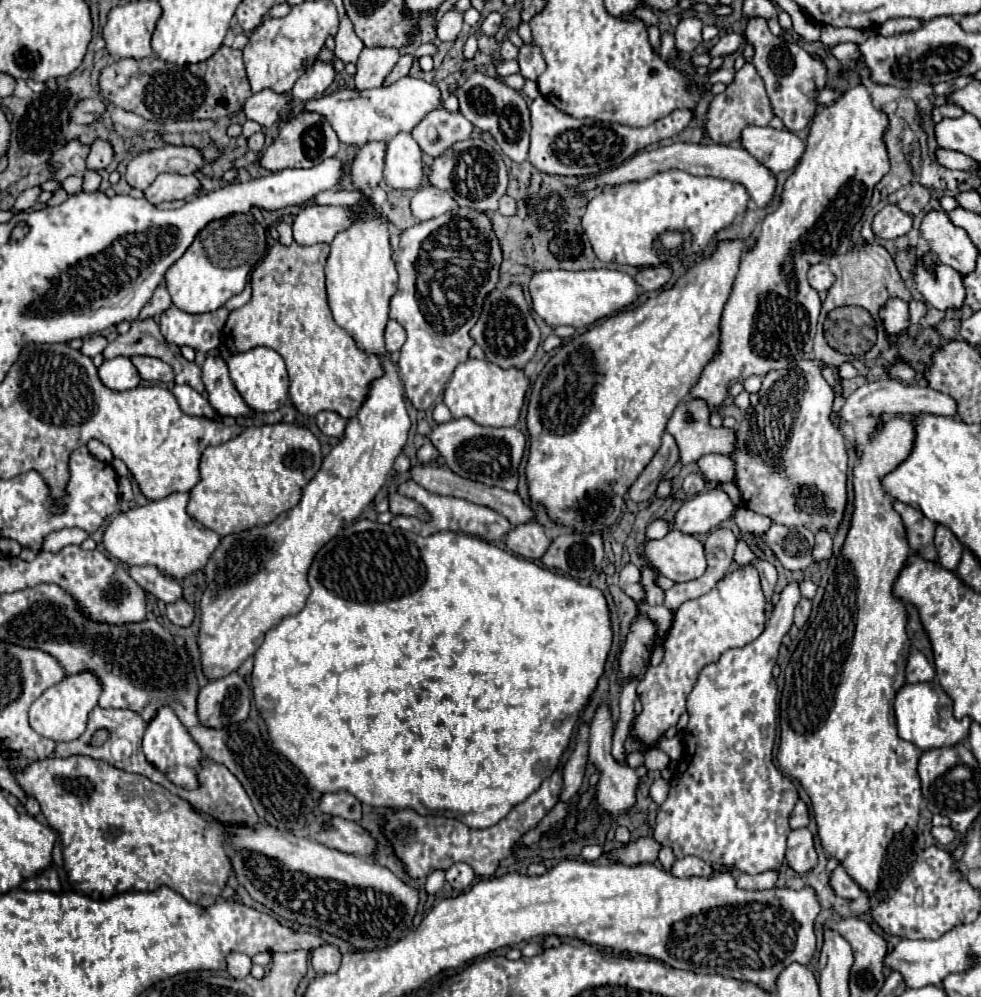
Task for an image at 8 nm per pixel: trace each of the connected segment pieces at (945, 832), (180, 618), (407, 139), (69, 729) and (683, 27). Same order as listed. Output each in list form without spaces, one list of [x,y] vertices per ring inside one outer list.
[[[940,826],[940,828],[932,828],[930,830],[930,834],[934,836],[934,840],[938,842],[938,844],[942,844],[942,846],[946,846],[946,844],[950,844],[952,840],[954,840],[954,830],[950,828],[950,826]]]
[[[180,600],[180,602],[174,602],[172,606],[166,606],[166,612],[168,612],[170,622],[176,626],[188,628],[194,622],[194,608],[186,600]]]
[[[408,132],[396,134],[386,148],[384,182],[390,188],[414,190],[424,176],[422,150]]]
[[[76,674],[76,676],[66,676],[60,684],[48,688],[30,708],[30,726],[56,742],[68,742],[76,740],[84,730],[86,730],[86,720],[88,712],[98,704],[100,696],[100,682],[92,678],[92,674]]]
[[[684,18],[678,24],[678,30],[674,34],[676,48],[682,52],[692,52],[702,42],[702,22],[696,18]]]

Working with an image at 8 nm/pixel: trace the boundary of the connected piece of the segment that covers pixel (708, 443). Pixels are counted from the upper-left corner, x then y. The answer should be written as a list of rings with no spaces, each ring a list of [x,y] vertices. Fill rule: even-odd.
[[[684,400],[682,404],[678,404],[678,408],[674,410],[666,430],[676,438],[678,448],[680,448],[680,462],[682,464],[690,464],[696,462],[700,456],[704,454],[724,454],[724,456],[732,456],[736,450],[736,430],[734,428],[712,428],[708,422],[710,410],[704,402],[700,400]],[[686,412],[694,414],[694,422],[686,420]]]

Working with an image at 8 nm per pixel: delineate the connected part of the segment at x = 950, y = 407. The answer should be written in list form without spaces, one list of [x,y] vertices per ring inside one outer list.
[[[878,380],[878,382],[868,382],[860,386],[856,392],[852,392],[844,406],[838,412],[838,418],[842,422],[850,422],[855,427],[858,445],[862,448],[868,442],[868,436],[873,430],[871,426],[875,424],[876,416],[884,414],[902,414],[902,416],[918,416],[918,414],[934,414],[934,416],[948,416],[948,418],[958,418],[958,404],[952,396],[942,394],[938,390],[926,388],[926,386],[904,386],[896,380]]]

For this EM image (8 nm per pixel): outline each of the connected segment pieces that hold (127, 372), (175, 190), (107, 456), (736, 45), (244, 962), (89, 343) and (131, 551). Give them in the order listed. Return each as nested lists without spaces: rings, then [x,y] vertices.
[[[124,356],[104,360],[104,364],[98,368],[98,372],[100,372],[102,384],[114,392],[132,390],[140,384],[138,370],[130,362],[130,358],[124,358]]]
[[[160,174],[148,190],[144,190],[144,196],[148,202],[172,202],[172,200],[186,200],[190,196],[196,196],[202,190],[200,180],[194,174],[182,176],[182,174]]]
[[[90,440],[86,446],[88,446],[88,450],[90,450],[90,454],[92,454],[94,458],[98,458],[98,460],[102,460],[102,462],[112,462],[112,452],[110,452],[110,448],[108,448],[106,444],[102,444],[100,440]]]
[[[728,32],[726,36],[720,38],[720,42],[710,50],[710,56],[720,56],[720,54],[734,54],[740,50],[744,42],[744,36],[740,32]]]
[[[232,952],[228,954],[226,958],[226,972],[232,976],[232,978],[244,978],[250,974],[250,968],[252,968],[252,962],[246,954],[240,954],[240,952]]]
[[[90,336],[90,338],[86,338],[84,340],[84,346],[80,348],[80,352],[84,354],[84,356],[90,356],[90,358],[94,358],[96,354],[100,354],[102,350],[104,350],[104,346],[106,346],[108,342],[106,342],[106,338],[104,336]]]
[[[174,492],[162,500],[132,508],[116,516],[104,532],[106,550],[126,566],[156,566],[162,574],[182,580],[192,572],[202,572],[208,558],[220,546],[222,536],[204,528],[186,512],[190,492]]]

